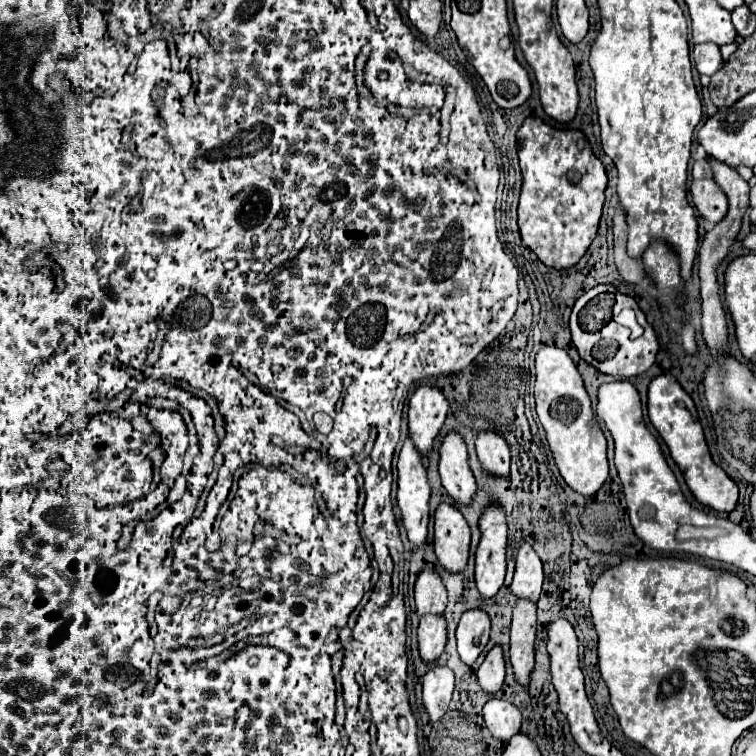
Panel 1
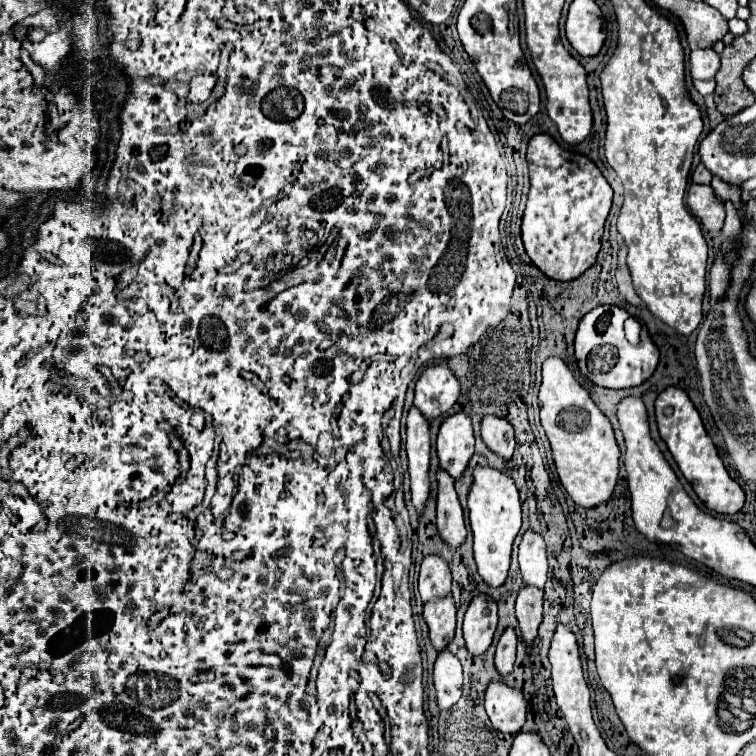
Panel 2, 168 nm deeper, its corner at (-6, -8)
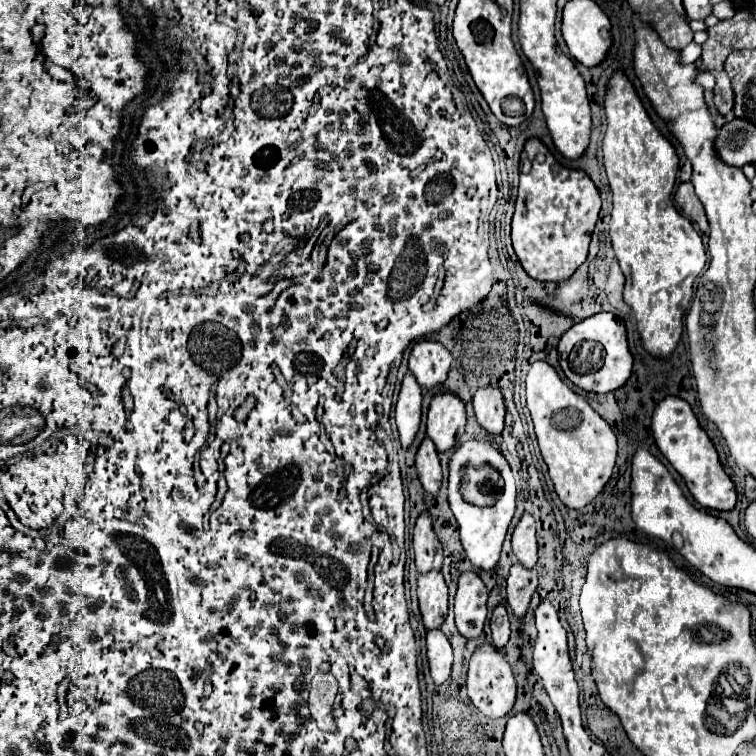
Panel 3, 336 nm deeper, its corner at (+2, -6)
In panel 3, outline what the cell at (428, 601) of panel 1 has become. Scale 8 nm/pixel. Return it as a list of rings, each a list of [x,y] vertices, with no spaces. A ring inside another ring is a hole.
[[[428,511],[420,513],[414,527],[412,547],[416,553],[418,573],[428,573],[432,569],[442,569],[442,545],[432,529],[432,517]]]

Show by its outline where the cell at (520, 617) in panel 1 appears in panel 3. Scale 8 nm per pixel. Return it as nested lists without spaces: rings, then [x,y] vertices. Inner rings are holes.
[[[514,563],[510,567],[506,601],[518,619],[522,619],[526,615],[526,609],[536,591],[536,585],[538,585],[538,575],[534,569],[524,569],[524,565],[520,565],[520,563]]]

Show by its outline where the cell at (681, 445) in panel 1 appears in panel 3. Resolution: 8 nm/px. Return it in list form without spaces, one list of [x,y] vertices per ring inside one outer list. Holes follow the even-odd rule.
[[[666,397],[662,399],[652,415],[652,433],[656,439],[658,449],[662,455],[672,463],[672,467],[682,475],[686,481],[692,497],[706,509],[714,511],[730,511],[736,505],[736,489],[728,473],[722,469],[718,453],[706,435],[706,431],[700,427],[692,407],[680,399],[680,397]]]

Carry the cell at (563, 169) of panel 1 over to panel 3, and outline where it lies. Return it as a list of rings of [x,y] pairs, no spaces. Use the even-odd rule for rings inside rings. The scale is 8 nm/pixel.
[[[528,139],[522,151],[522,157],[532,163],[530,171],[520,175],[518,199],[515,202],[512,217],[512,247],[520,259],[524,271],[538,281],[564,281],[568,279],[586,259],[590,235],[594,231],[598,213],[600,213],[600,195],[592,179],[584,171],[574,171],[562,167],[554,155],[546,149],[540,139]]]

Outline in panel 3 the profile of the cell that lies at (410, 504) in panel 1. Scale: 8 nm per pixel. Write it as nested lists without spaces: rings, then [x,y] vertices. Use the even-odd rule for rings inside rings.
[[[408,369],[404,379],[402,379],[402,389],[400,389],[400,397],[394,409],[396,415],[396,425],[398,425],[398,433],[400,433],[400,443],[406,449],[412,441],[414,435],[420,427],[420,405],[422,405],[422,387],[418,385],[416,377],[412,377],[412,371]]]

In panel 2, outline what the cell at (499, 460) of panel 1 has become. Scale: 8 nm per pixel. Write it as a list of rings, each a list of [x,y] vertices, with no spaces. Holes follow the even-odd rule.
[[[486,415],[482,419],[480,437],[490,451],[494,451],[502,459],[512,459],[514,453],[514,429],[506,419]]]

